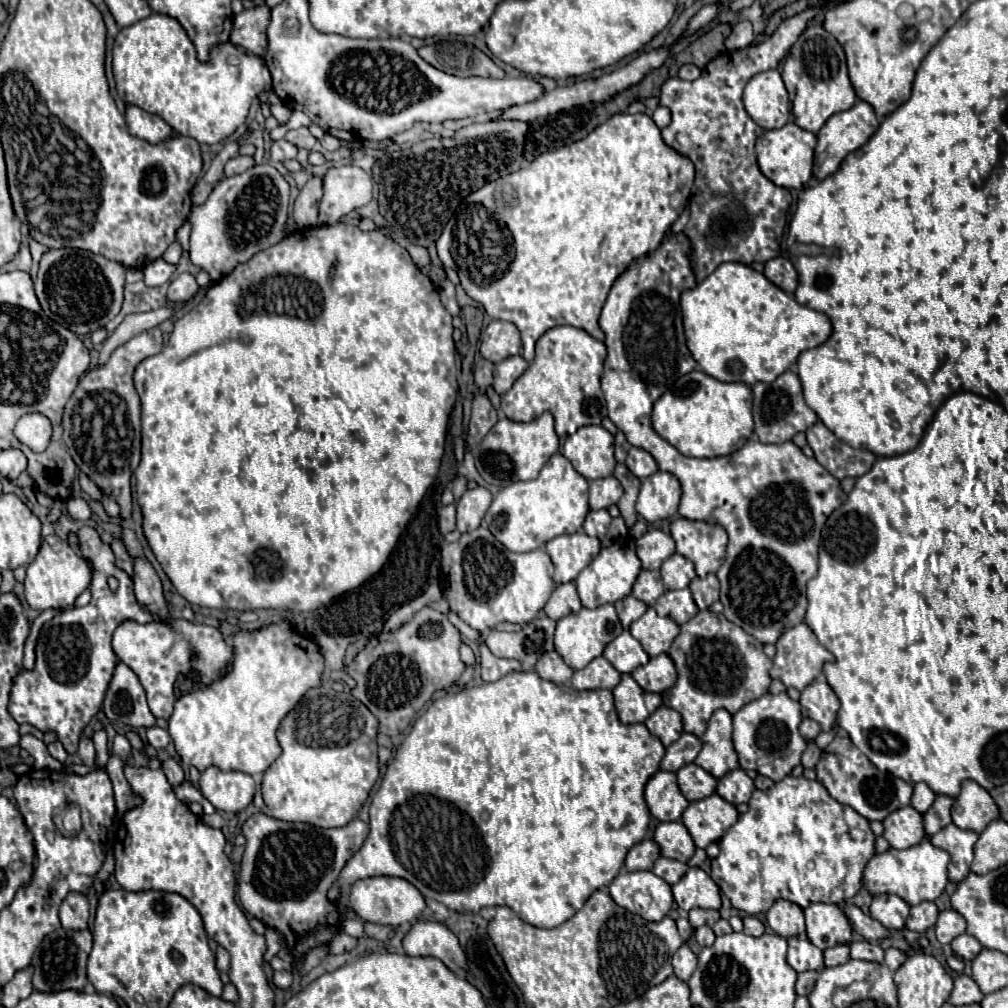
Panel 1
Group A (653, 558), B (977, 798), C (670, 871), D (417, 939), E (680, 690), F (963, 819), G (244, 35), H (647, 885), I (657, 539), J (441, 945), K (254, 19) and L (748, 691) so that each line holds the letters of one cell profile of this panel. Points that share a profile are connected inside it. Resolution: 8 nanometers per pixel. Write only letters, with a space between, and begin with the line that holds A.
A I
B F
C
D J
E L
G K
H

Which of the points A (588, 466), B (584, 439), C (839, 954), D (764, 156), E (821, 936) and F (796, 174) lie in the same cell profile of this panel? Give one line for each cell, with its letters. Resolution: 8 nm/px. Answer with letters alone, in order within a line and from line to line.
A B
C
D F
E

